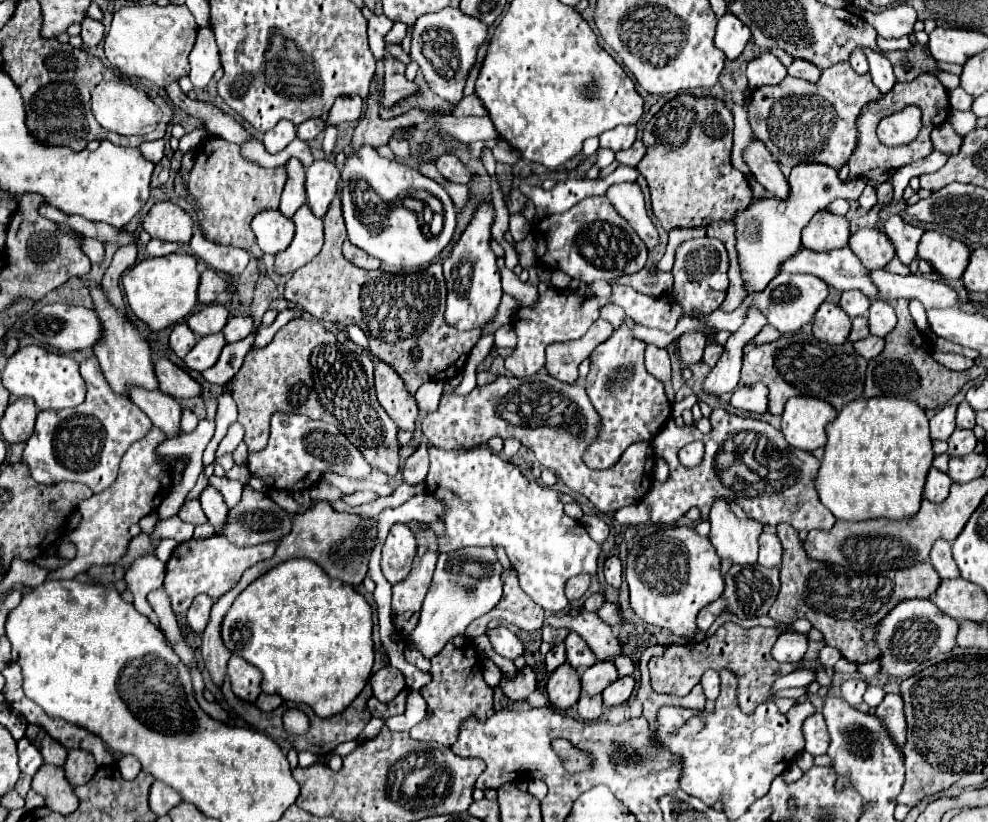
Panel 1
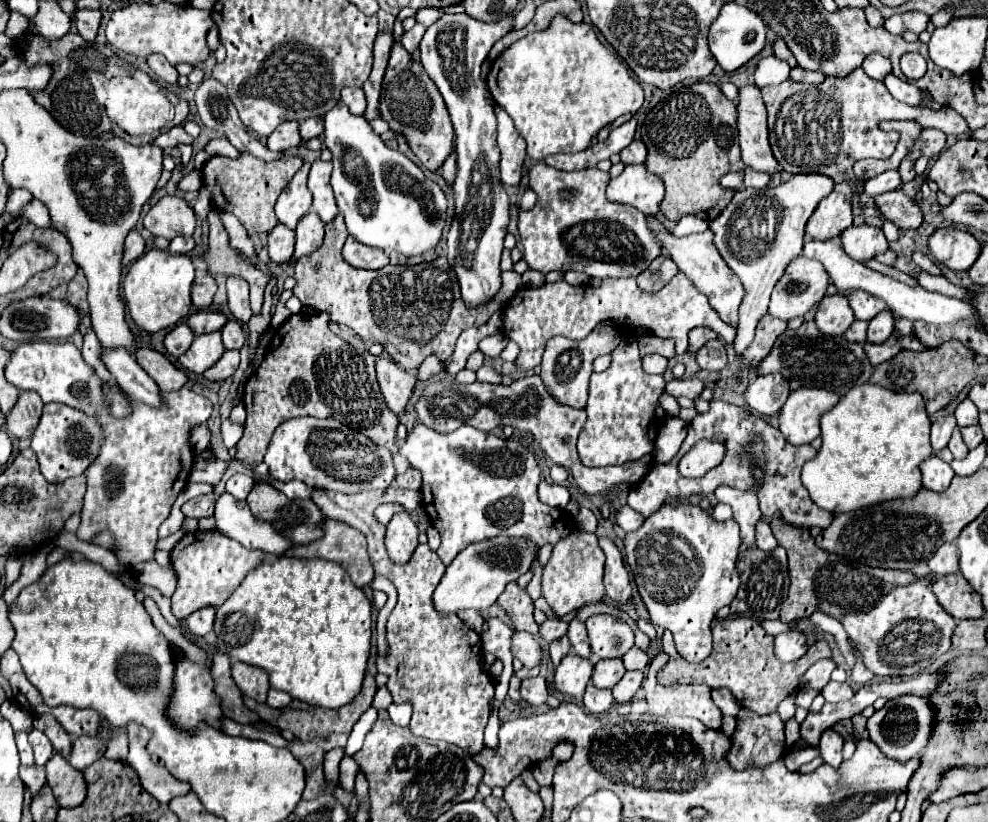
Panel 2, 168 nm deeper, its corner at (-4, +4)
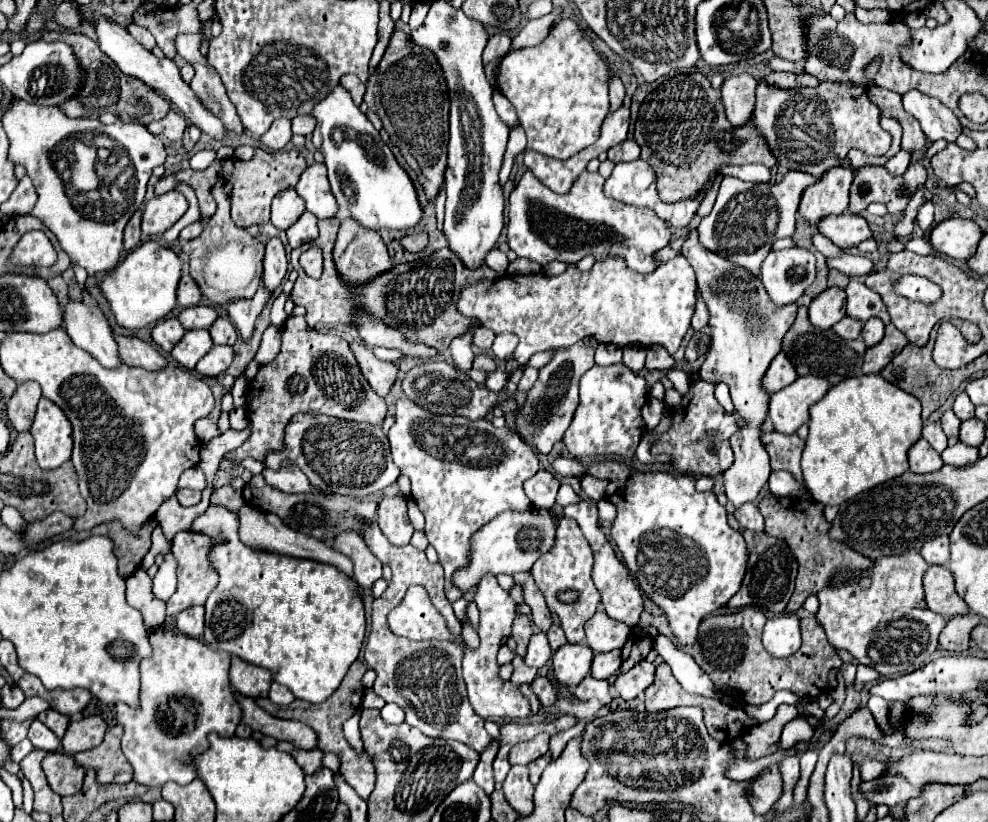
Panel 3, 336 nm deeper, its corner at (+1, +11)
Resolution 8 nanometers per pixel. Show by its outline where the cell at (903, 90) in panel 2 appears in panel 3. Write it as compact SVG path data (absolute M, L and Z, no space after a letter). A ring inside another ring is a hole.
M908 92L908 96L902 96L902 102L904 110L908 110L920 122L922 132L930 142L954 142L962 132L958 118L944 104L940 104L940 100L920 92Z

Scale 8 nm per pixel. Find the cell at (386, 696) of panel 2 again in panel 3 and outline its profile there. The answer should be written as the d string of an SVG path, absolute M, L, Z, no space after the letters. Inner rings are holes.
M366 690L366 694L364 694L364 702L362 702L362 708L382 708L386 702L374 692L374 690Z

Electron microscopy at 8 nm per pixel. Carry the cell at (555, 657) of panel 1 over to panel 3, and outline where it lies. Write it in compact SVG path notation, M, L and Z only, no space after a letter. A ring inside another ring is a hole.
M552 624L552 628L546 632L546 636L548 636L548 642L552 646L552 652L556 652L560 646L566 644L566 636L558 624Z

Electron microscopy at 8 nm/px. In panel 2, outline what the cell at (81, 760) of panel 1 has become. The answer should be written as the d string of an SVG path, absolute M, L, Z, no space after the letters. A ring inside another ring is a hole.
M77 737L73 741L73 751L69 763L77 771L85 771L89 765L105 755L105 743L99 737Z

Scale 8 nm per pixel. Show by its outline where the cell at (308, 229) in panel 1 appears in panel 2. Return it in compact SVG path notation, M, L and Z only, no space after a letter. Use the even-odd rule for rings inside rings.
M307 213L299 221L295 233L297 233L297 243L295 243L293 261L297 261L301 255L309 255L321 247L321 243L323 243L323 221L319 219L317 213Z

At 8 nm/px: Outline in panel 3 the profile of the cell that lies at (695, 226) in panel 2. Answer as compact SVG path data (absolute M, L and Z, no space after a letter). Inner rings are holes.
M526 172L508 198L510 212L506 236L510 248L520 258L528 258L542 266L552 260L574 264L586 254L594 254L598 262L608 256L622 256L632 270L640 274L654 272L658 268L654 254L670 242L666 222L648 208L628 206L604 196L602 186L604 178L598 172L582 172L568 194L556 194L540 184L532 172Z

